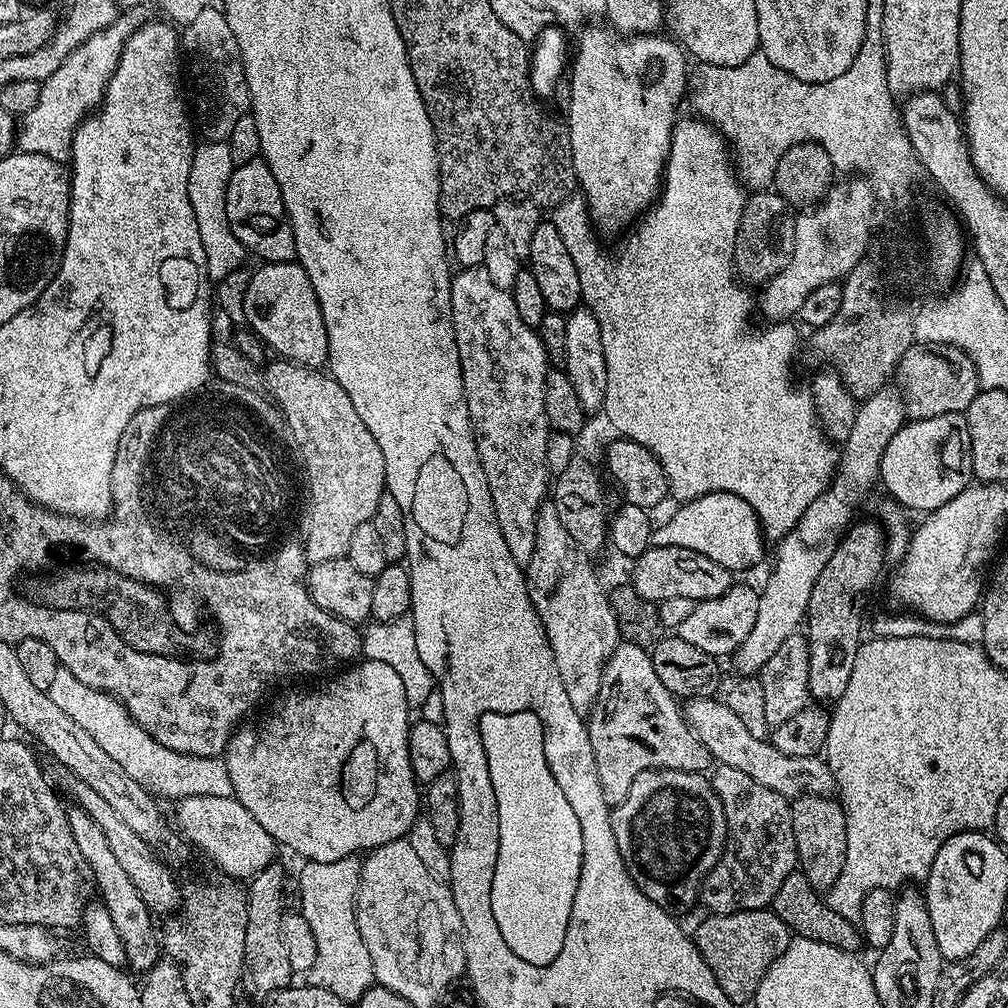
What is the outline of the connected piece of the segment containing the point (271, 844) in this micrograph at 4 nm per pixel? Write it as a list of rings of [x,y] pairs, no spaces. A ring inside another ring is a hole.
[[[186,796],[175,805],[175,827],[193,849],[201,848],[225,877],[236,882],[247,882],[257,876],[266,865],[277,859],[278,844],[261,824],[238,802],[235,796],[210,798],[209,796]]]

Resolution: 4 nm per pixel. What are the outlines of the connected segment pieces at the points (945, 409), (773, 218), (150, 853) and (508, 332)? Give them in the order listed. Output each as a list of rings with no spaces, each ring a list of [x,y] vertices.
[[[914,342],[910,350],[902,354],[894,380],[900,397],[904,399],[904,415],[912,422],[963,414],[967,412],[970,402],[974,402],[976,393],[981,391],[974,362],[965,352],[949,344]]]
[[[775,190],[752,192],[744,201],[742,222],[738,226],[734,260],[736,275],[745,285],[763,286],[790,262],[794,254],[796,216],[790,205]]]
[[[73,783],[72,796],[75,803],[82,809],[86,810],[86,814],[90,814],[90,818],[94,818],[94,822],[98,822],[98,827],[102,829],[102,834],[106,834],[106,838],[118,862],[122,862],[122,870],[126,870],[126,875],[130,877],[130,882],[134,882],[136,887],[142,894],[142,898],[146,902],[146,906],[153,914],[160,912],[168,912],[164,914],[172,914],[179,909],[182,903],[182,888],[176,885],[173,869],[169,868],[159,856],[156,855],[154,848],[147,845],[142,838],[134,834],[131,827],[126,826],[125,820],[113,811],[113,807],[101,798],[97,791],[92,790],[90,786],[82,783]]]
[[[482,266],[460,268],[453,275],[452,325],[462,366],[468,413],[472,419],[472,433],[476,436],[478,458],[490,486],[490,498],[494,502],[498,526],[502,530],[502,538],[506,538],[506,547],[510,549],[514,562],[527,566],[530,558],[534,558],[538,510],[550,492],[550,473],[546,460],[550,429],[544,402],[544,383],[550,371],[550,361],[540,341],[539,331],[526,326],[526,322],[518,318],[511,291],[494,286],[489,272]]]

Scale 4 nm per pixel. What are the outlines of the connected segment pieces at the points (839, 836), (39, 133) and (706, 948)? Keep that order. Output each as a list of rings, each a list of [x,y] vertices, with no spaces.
[[[798,796],[791,801],[798,871],[806,874],[810,886],[824,894],[838,882],[846,862],[846,814],[839,801],[827,796]]]
[[[125,14],[117,18],[110,26],[98,30],[78,50],[50,74],[40,85],[38,102],[18,124],[19,151],[30,154],[46,154],[46,158],[64,162],[72,154],[72,135],[76,128],[93,110],[99,108],[104,99],[104,91],[120,61],[124,44],[132,37],[138,27],[135,15]]]
[[[768,908],[746,910],[721,916],[709,914],[694,937],[696,949],[702,954],[706,966],[714,970],[718,986],[732,1000],[733,1005],[740,1006],[753,999],[758,990],[758,982],[770,970],[770,966],[786,950],[790,933],[786,922],[778,918]]]

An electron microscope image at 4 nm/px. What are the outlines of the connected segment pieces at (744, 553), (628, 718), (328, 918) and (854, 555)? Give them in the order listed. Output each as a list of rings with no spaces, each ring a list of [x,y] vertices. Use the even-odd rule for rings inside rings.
[[[707,492],[704,496],[693,495],[692,500],[688,500],[665,524],[657,523],[652,530],[652,544],[657,548],[662,546],[678,546],[686,550],[694,550],[702,554],[702,558],[710,558],[718,566],[728,569],[733,574],[744,572],[747,568],[752,568],[764,556],[764,544],[766,537],[764,531],[760,529],[760,519],[758,514],[742,498],[738,498],[729,492]]]
[[[621,642],[610,654],[604,664],[596,704],[587,713],[586,723],[602,798],[610,806],[620,804],[630,794],[634,778],[643,772],[673,768],[707,773],[713,767],[711,754],[685,720],[677,697],[658,679],[649,649],[636,644]]]
[[[355,855],[347,856],[334,862],[308,862],[300,872],[300,905],[298,911],[310,922],[310,930],[314,930],[314,942],[318,942],[318,958],[314,966],[306,974],[309,985],[317,988],[329,988],[338,998],[355,1002],[376,984],[374,966],[370,962],[370,950],[366,950],[366,942],[362,942],[362,934],[356,921],[356,897],[360,891],[361,861]]]
[[[857,519],[840,536],[836,549],[810,592],[806,615],[806,635],[810,650],[808,695],[816,702],[840,700],[854,670],[854,658],[862,643],[860,619],[864,616],[863,592],[875,586],[886,561],[885,533],[873,524],[868,520]]]

